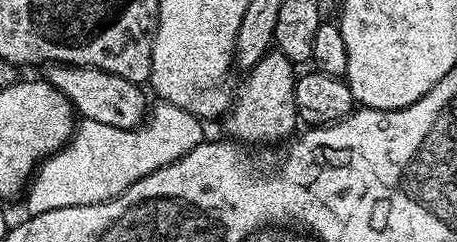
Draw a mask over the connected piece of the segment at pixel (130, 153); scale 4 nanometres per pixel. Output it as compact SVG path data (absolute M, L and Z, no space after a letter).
M165 101L155 105L150 107L143 125L136 130L109 128L109 124L97 124L97 120L80 121L70 141L34 171L25 190L26 213L33 215L53 208L107 202L137 184L137 180L181 160L181 156L203 143L204 123L198 116Z

